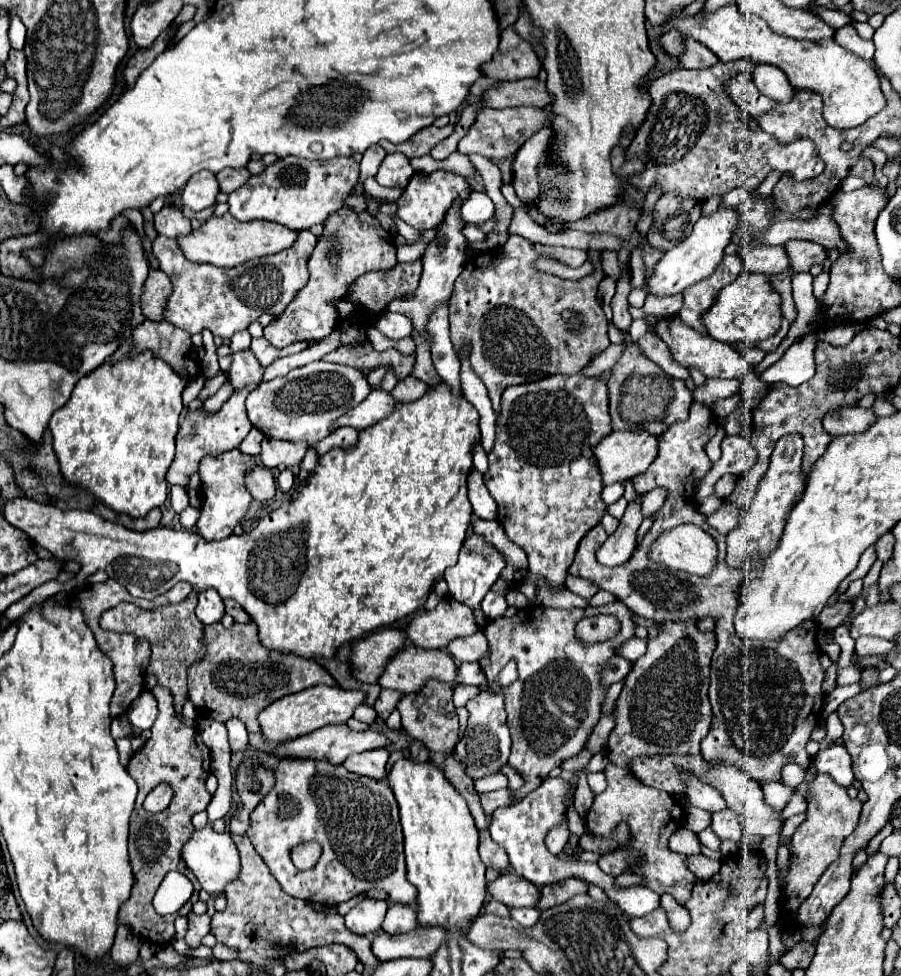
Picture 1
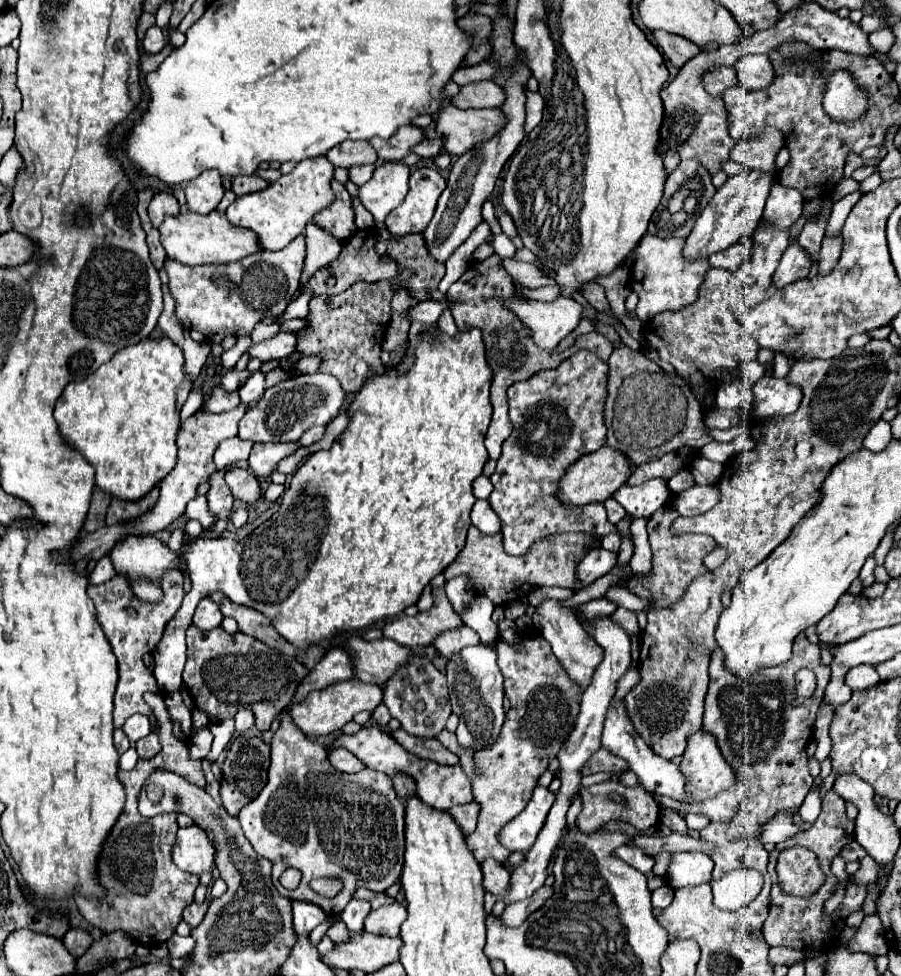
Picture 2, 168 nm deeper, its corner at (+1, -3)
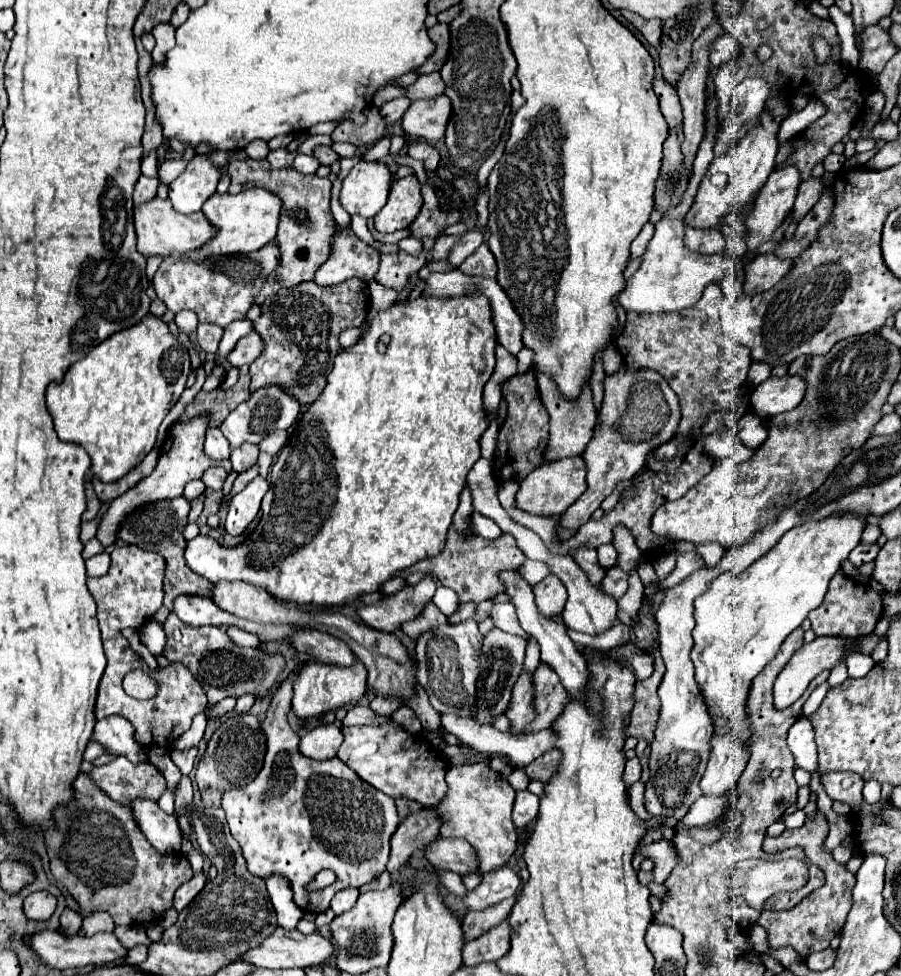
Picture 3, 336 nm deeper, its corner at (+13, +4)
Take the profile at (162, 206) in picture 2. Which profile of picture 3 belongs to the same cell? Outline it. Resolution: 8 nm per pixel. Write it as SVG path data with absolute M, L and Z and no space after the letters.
M141 176L137 180L137 184L135 184L135 190L133 190L133 204L143 204L143 202L155 198L157 186L159 186L159 180L157 178Z

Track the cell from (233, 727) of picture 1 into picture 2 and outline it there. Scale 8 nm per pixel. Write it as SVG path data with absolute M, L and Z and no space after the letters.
M241 709L237 715L235 715L235 733L237 735L243 735L251 725L253 725L255 717L249 709Z

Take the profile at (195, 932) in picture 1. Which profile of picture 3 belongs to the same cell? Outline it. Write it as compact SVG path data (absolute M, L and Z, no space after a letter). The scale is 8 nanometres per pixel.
M201 870L201 872L197 872L191 880L187 880L177 892L175 892L175 908L181 912L201 890L203 890L203 886L205 886L205 882L207 882L207 876L205 876L205 872Z

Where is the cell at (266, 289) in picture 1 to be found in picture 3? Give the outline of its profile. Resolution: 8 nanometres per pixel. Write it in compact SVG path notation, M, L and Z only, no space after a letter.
M267 244L251 254L211 256L199 264L183 260L173 262L171 258L165 258L153 278L153 284L159 300L163 300L171 312L193 310L199 316L199 322L211 322L225 328L231 322L245 318L253 304L253 296L261 290L265 278L275 270L277 264L279 250L275 244Z

